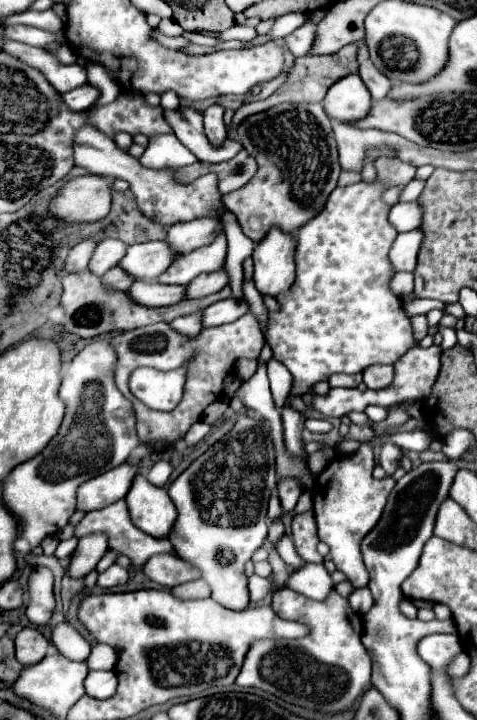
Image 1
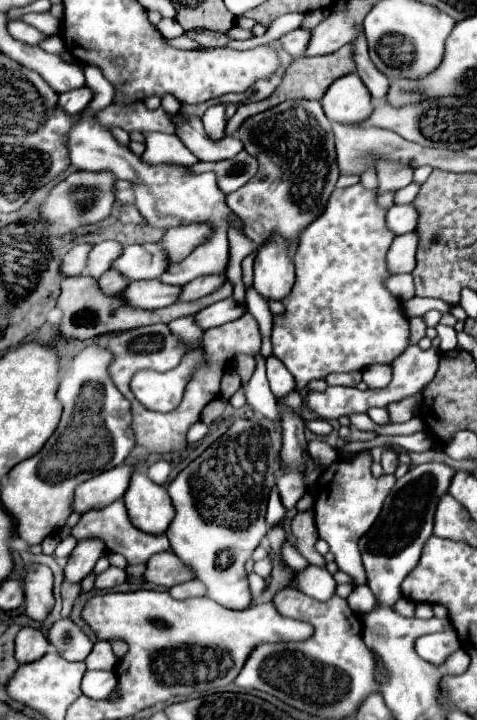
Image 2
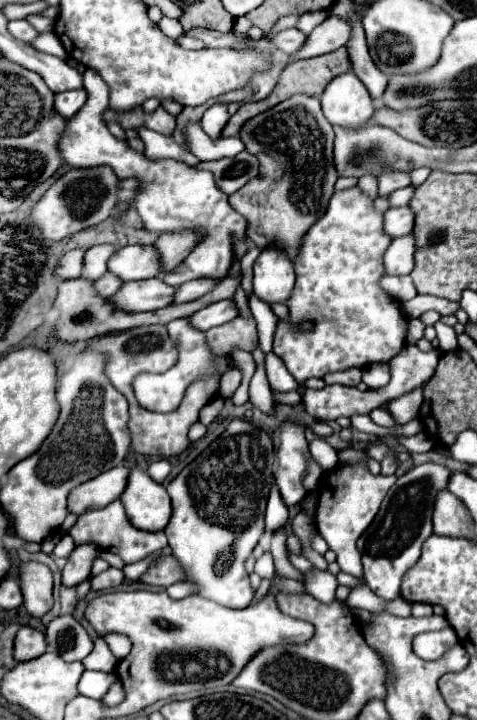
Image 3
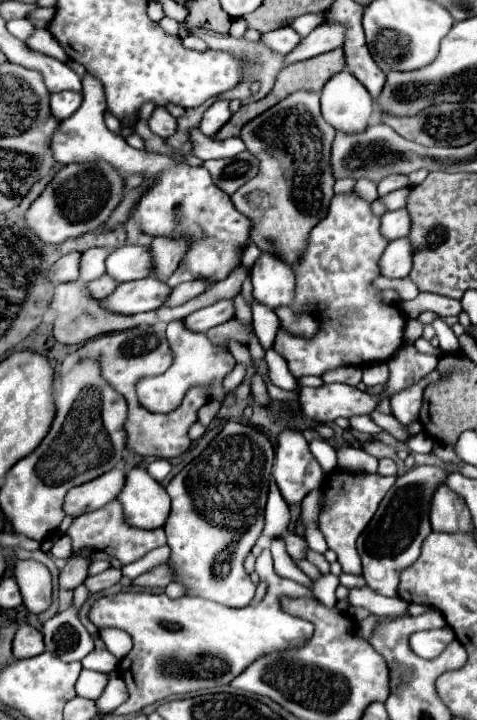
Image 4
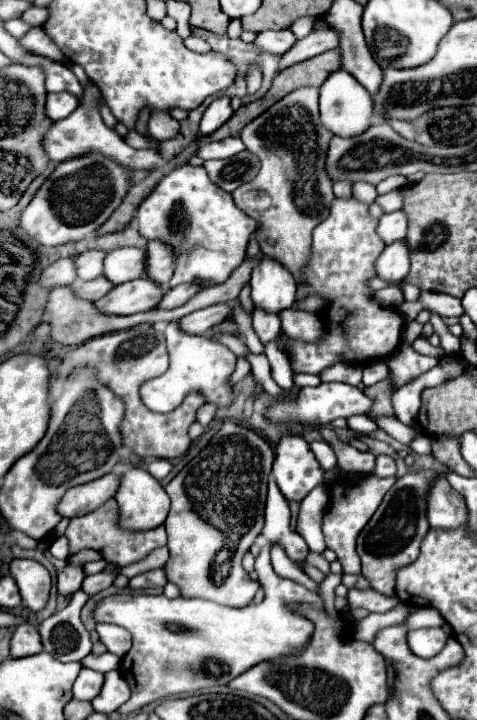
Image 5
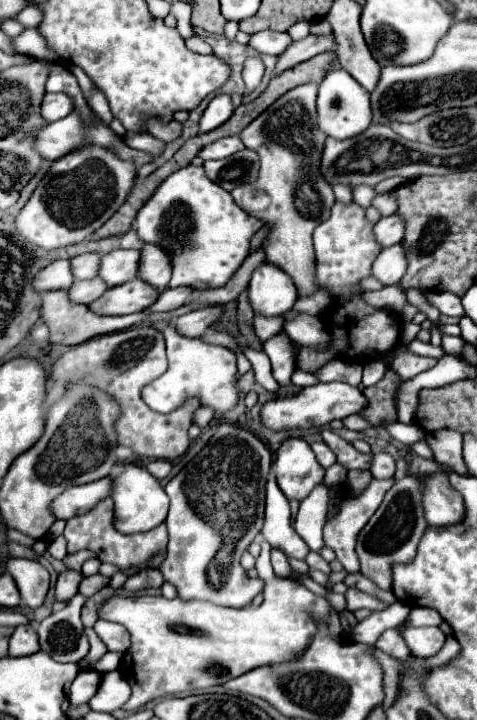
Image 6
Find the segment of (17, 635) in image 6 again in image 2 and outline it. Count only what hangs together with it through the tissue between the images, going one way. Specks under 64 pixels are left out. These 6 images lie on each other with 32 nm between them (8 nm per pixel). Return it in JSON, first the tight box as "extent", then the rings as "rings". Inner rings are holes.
{"extent":[16,628,48,664],"rings":[[[22,628],[16,636],[16,660],[20,664],[34,662],[48,652],[46,636],[36,628]]]}

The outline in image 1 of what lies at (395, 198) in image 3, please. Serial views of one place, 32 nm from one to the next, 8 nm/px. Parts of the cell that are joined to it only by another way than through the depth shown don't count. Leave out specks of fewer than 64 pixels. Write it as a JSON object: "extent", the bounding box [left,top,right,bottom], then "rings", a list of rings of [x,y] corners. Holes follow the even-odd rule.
{"extent":[400,180,424,202],"rings":[[[412,180],[412,182],[404,188],[404,192],[400,192],[400,200],[402,200],[402,202],[414,202],[414,200],[420,196],[422,188],[424,188],[424,182]]]}

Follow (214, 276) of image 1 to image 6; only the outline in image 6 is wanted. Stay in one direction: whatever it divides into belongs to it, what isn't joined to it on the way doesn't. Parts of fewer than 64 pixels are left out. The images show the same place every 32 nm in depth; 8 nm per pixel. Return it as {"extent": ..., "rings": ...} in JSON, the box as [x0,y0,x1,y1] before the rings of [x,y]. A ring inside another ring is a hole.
{"extent":[144,286,192,314],"rings":[[[186,286],[168,288],[168,290],[164,290],[164,292],[158,296],[156,304],[152,304],[152,308],[146,308],[144,312],[148,312],[148,314],[156,314],[156,312],[172,312],[172,310],[180,308],[182,304],[186,304],[188,298],[190,298],[190,294],[192,294],[192,290],[186,288]]]}

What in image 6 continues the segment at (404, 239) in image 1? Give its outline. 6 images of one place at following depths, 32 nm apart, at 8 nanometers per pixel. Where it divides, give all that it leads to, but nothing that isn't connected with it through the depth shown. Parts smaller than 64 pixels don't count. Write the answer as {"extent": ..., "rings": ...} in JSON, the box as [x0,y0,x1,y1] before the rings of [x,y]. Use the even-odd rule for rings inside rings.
{"extent":[372,244,406,286],"rings":[[[402,244],[384,248],[372,264],[372,276],[378,282],[382,282],[384,286],[398,284],[400,278],[404,276],[404,272],[406,272],[406,256],[404,256]]]}

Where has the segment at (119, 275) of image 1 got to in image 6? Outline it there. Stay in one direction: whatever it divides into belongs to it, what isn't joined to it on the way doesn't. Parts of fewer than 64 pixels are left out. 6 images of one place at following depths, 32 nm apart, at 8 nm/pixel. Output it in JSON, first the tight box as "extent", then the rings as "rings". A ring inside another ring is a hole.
{"extent":[68,278,106,304],"rings":[[[98,278],[92,280],[76,280],[68,288],[68,298],[72,298],[74,304],[90,304],[92,300],[100,298],[106,290],[106,284]]]}

